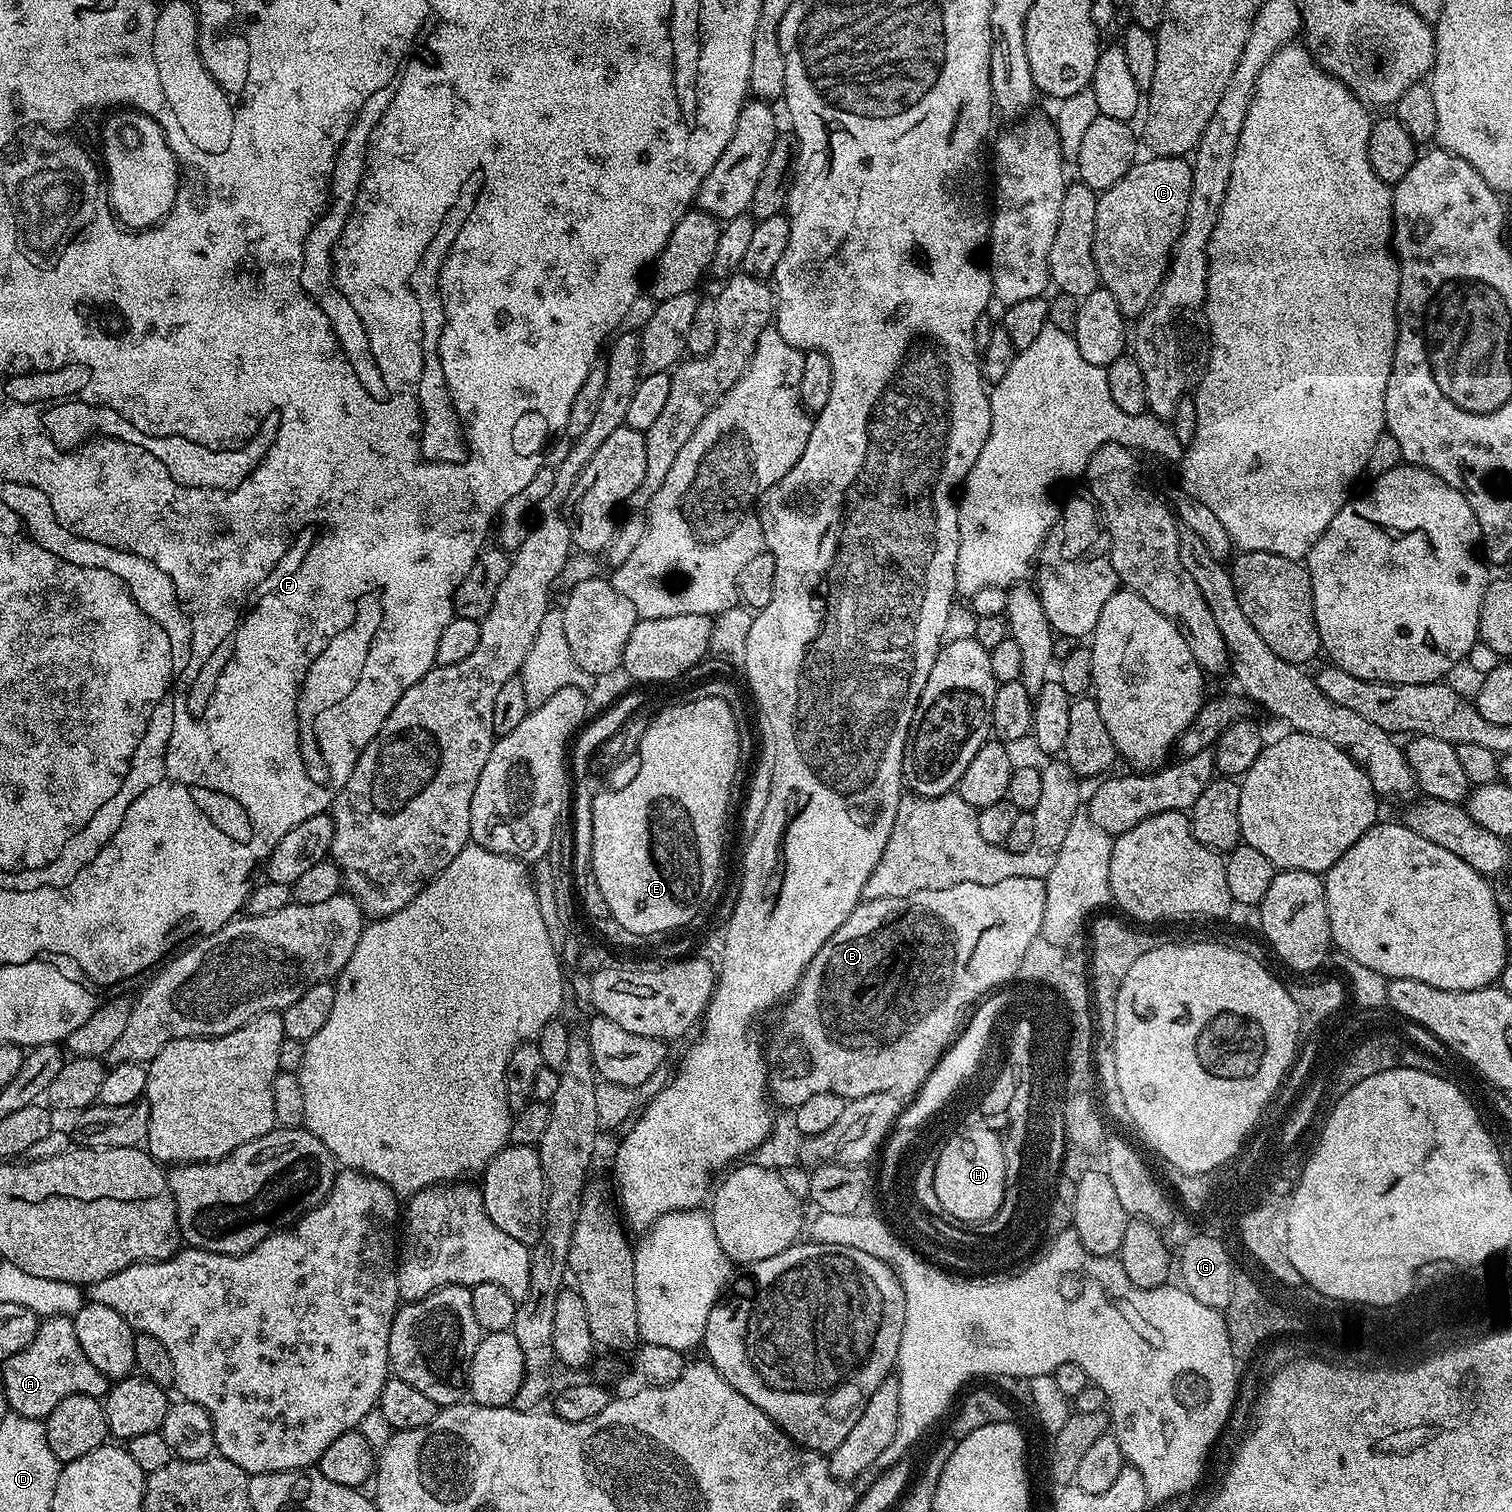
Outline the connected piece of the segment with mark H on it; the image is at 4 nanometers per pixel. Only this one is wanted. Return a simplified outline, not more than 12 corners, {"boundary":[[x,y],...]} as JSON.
{"boundary":[[968,1126],[939,1149],[943,1211],[977,1226],[1002,1206],[994,1128]]}

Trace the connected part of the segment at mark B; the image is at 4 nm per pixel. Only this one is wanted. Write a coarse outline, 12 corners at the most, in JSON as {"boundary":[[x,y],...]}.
{"boundary":[[1038,878],[857,904],[766,1044],[795,1110],[918,1093],[1040,935]]}

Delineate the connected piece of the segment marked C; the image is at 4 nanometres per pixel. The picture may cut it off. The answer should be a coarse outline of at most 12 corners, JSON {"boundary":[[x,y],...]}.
{"boundary":[[1153,155],[1096,198],[1094,262],[1126,318],[1160,289],[1192,165]]}

